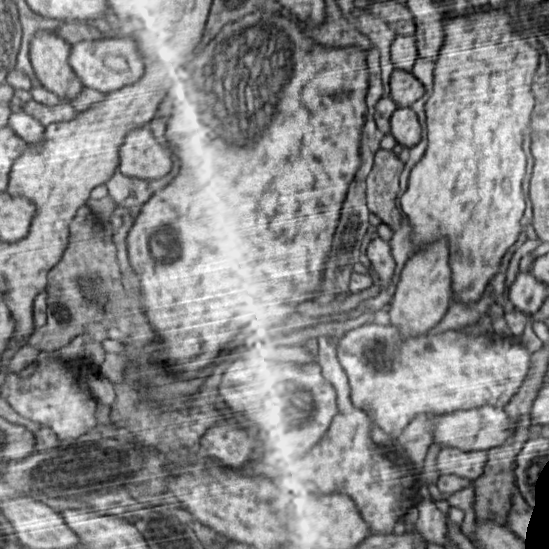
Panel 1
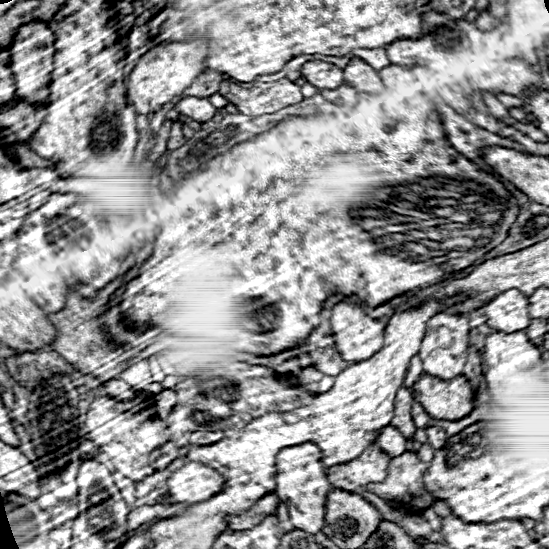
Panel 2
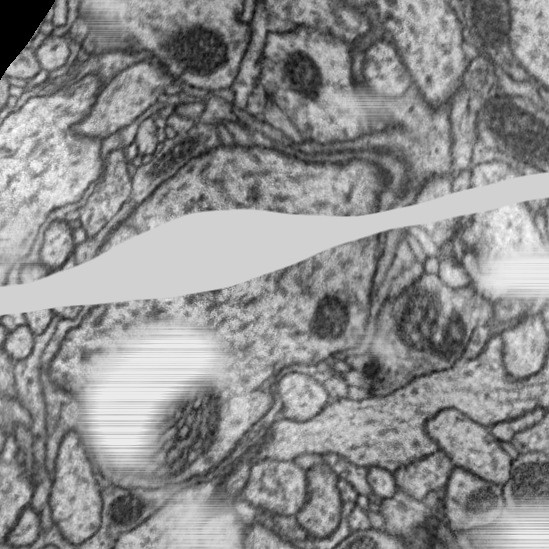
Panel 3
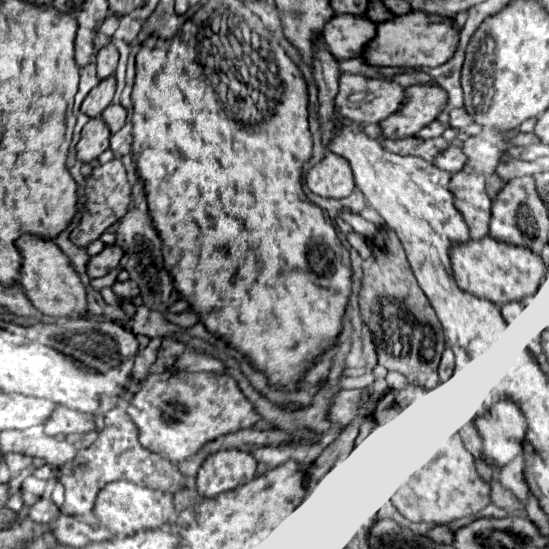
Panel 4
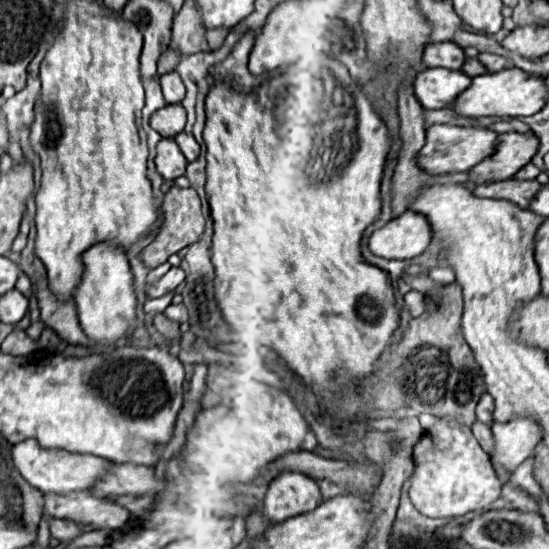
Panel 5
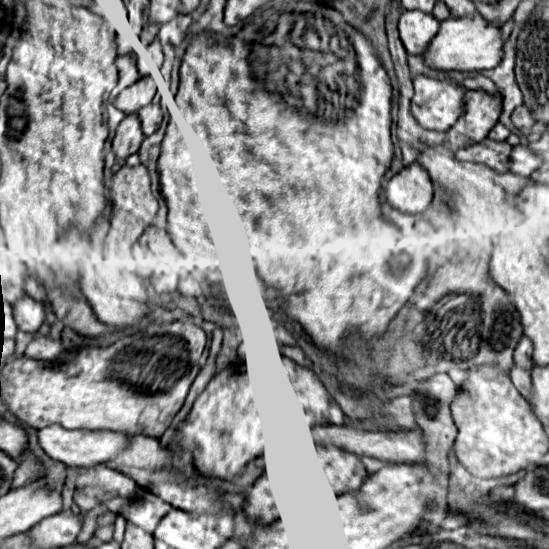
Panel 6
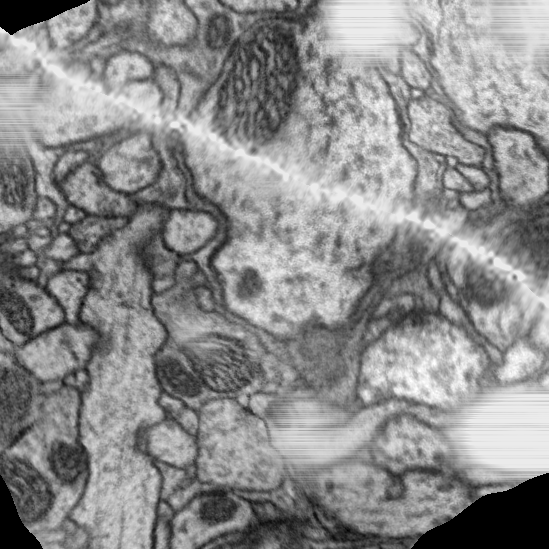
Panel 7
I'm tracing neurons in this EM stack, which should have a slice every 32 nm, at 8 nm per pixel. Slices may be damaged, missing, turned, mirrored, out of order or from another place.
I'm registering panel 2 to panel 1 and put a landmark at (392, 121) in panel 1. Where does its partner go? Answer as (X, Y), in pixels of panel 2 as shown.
(330, 87)

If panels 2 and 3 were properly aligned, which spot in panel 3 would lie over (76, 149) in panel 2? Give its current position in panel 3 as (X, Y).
(225, 28)

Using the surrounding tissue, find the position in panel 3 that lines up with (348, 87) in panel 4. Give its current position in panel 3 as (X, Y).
(255, 486)

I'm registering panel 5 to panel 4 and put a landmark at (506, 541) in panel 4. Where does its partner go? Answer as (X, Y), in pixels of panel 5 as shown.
(516, 533)

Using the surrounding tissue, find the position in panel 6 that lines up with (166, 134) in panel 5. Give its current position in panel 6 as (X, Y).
(130, 111)

